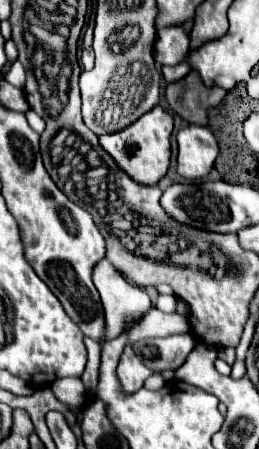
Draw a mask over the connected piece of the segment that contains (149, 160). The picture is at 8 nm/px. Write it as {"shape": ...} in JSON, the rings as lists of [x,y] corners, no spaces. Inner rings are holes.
{"shape":[[[154,106],[140,120],[132,122],[132,126],[114,134],[100,136],[100,144],[104,146],[104,150],[112,154],[112,158],[116,158],[116,164],[124,168],[124,172],[130,178],[136,178],[138,182],[144,182],[144,184],[156,184],[166,174],[170,164],[172,128],[174,128],[174,118],[162,106]]]}

